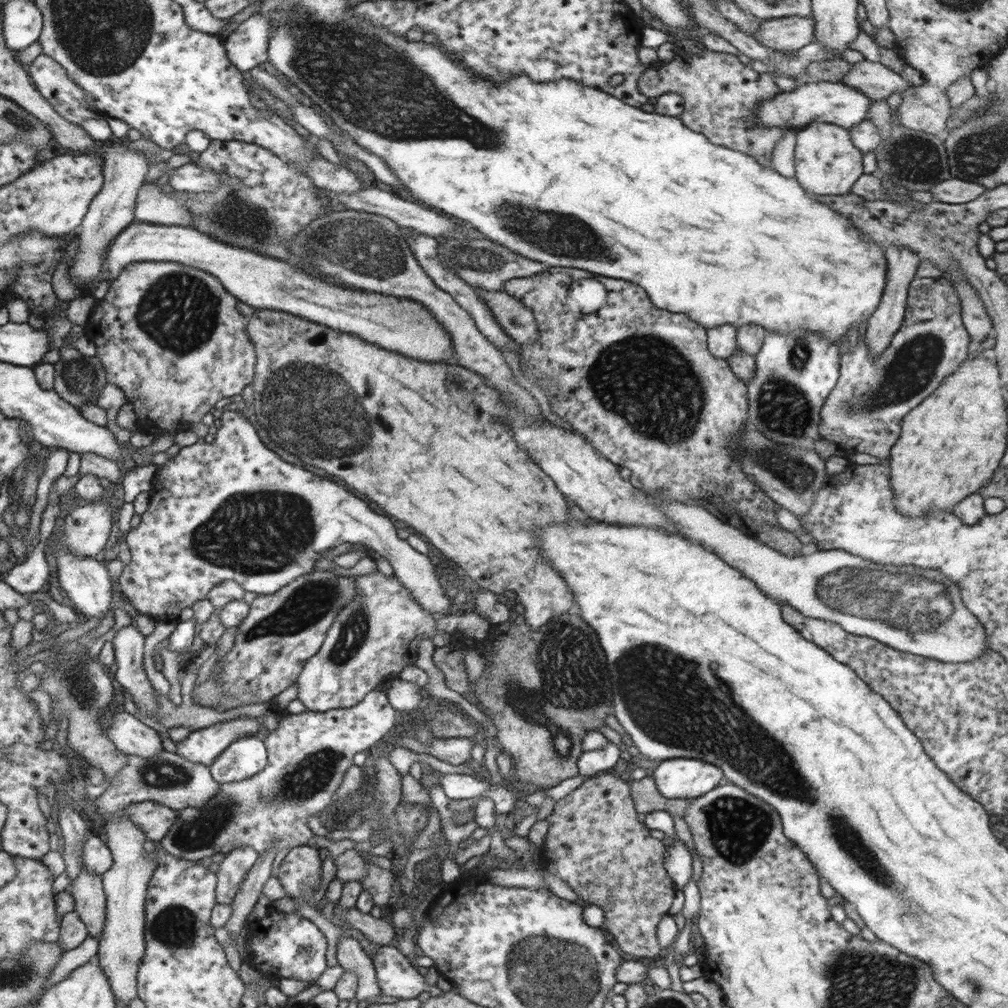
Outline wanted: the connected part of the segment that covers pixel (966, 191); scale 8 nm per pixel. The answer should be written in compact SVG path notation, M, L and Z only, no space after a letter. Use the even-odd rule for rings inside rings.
M952 177L944 182L934 184L929 188L933 200L945 202L946 204L964 204L978 198L986 188L980 184L966 182Z

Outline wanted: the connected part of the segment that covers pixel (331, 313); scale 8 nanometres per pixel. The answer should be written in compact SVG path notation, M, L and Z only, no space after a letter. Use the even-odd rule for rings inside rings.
M132 222L122 230L106 250L104 266L97 281L91 288L103 280L113 281L132 263L148 261L176 262L191 268L202 269L219 278L228 293L239 298L253 309L276 310L290 313L303 319L358 335L362 340L379 347L396 351L405 357L454 365L455 350L451 336L445 331L439 320L430 314L426 307L408 299L398 299L391 295L364 292L357 287L334 284L333 281L312 277L286 261L268 257L262 252L244 249L210 234L200 233L193 227L178 225L157 225Z

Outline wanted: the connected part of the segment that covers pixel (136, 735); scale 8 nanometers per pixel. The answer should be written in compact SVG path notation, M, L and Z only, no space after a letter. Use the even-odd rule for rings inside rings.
M120 710L106 726L106 733L116 742L124 755L140 756L149 759L162 755L165 748L158 732L138 722L132 714Z

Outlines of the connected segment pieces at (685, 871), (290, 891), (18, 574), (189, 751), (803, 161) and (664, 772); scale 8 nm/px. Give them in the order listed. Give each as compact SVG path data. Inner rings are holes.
M679 839L666 848L663 867L677 889L682 889L690 880L692 876L691 852Z
M305 845L293 847L286 854L278 870L278 880L286 891L286 895L296 898L305 890L320 886L322 867L318 852L318 849Z
M40 546L34 547L25 561L2 573L2 579L22 594L32 594L47 588L48 563Z
M238 717L193 731L188 738L176 743L176 753L190 762L210 767L213 760L232 742L242 737L254 737L263 728L262 718Z
M829 122L810 123L797 132L793 161L795 179L814 196L850 193L852 185L863 175L863 152L851 141L849 130Z
M664 760L652 773L656 788L669 799L695 799L725 783L715 764L703 760Z

